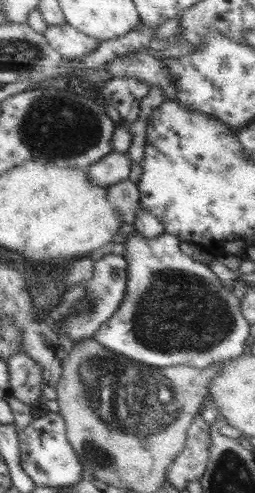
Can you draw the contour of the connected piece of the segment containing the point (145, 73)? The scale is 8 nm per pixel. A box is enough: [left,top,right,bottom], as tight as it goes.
[108,49,176,101]

